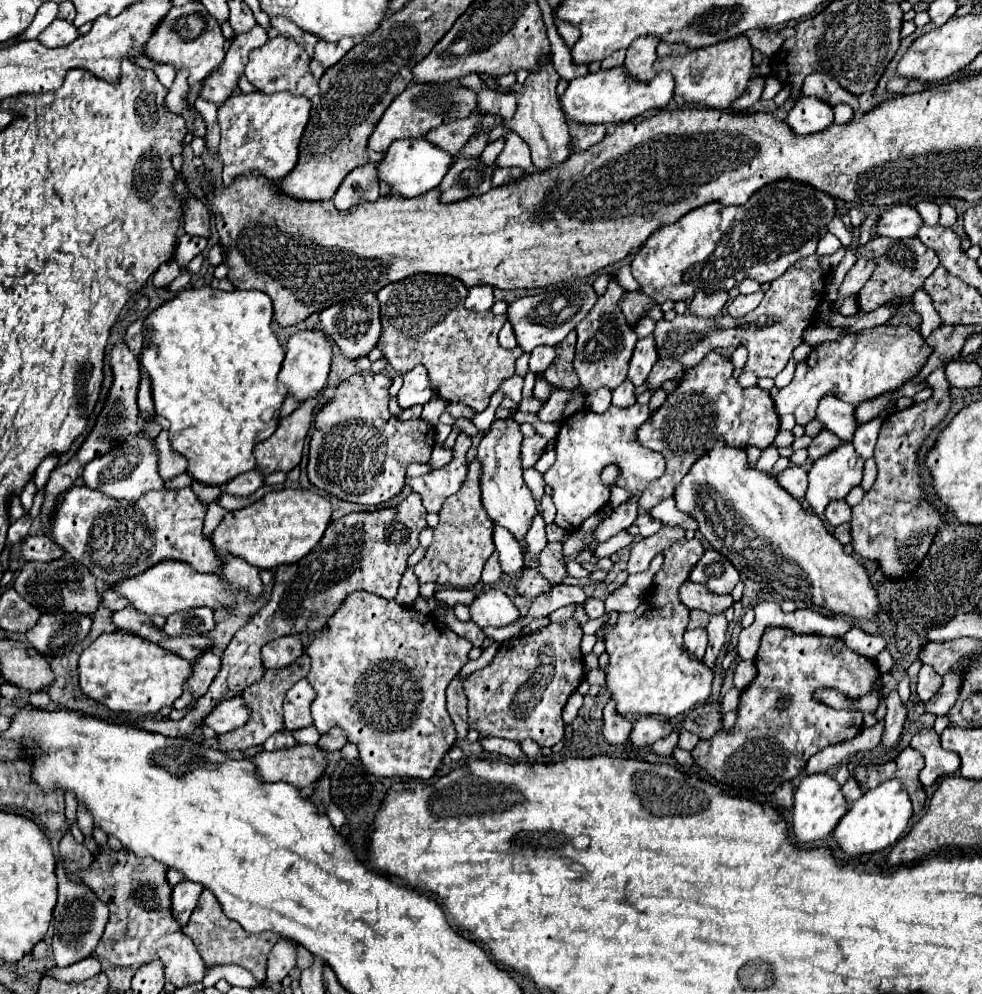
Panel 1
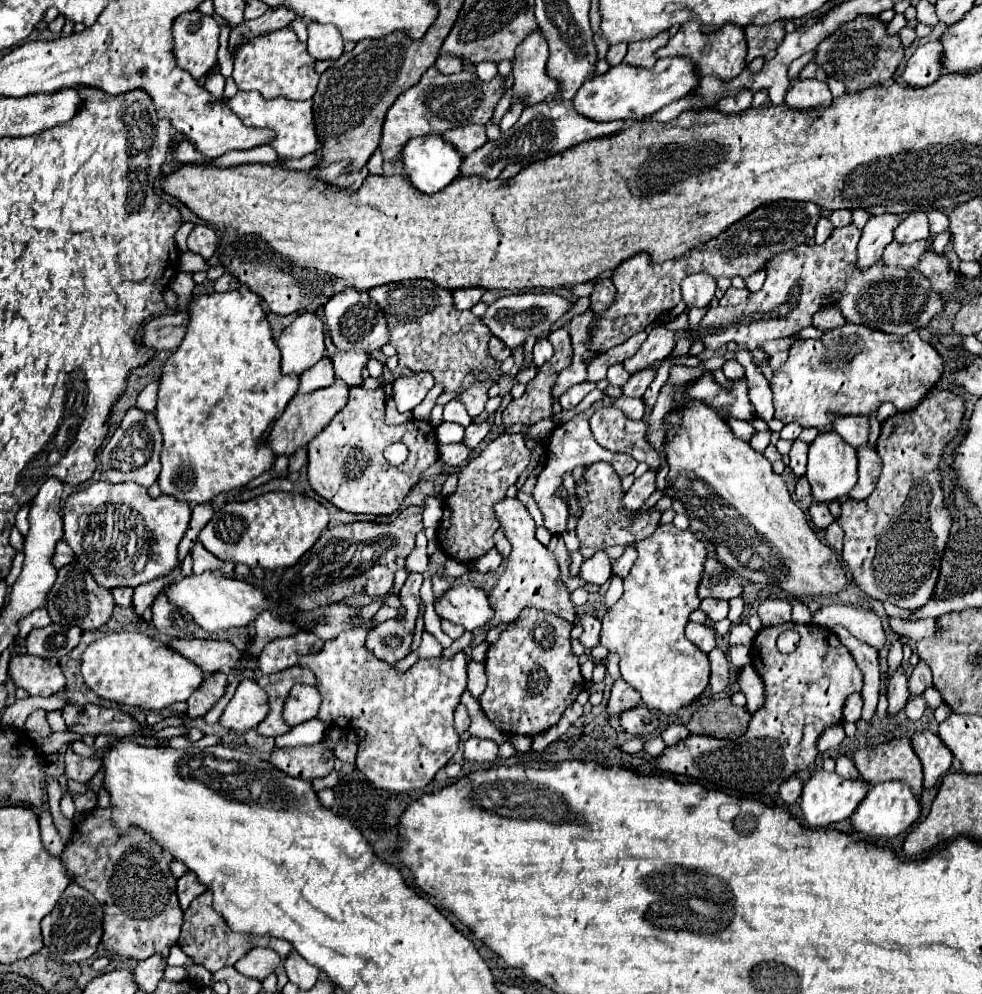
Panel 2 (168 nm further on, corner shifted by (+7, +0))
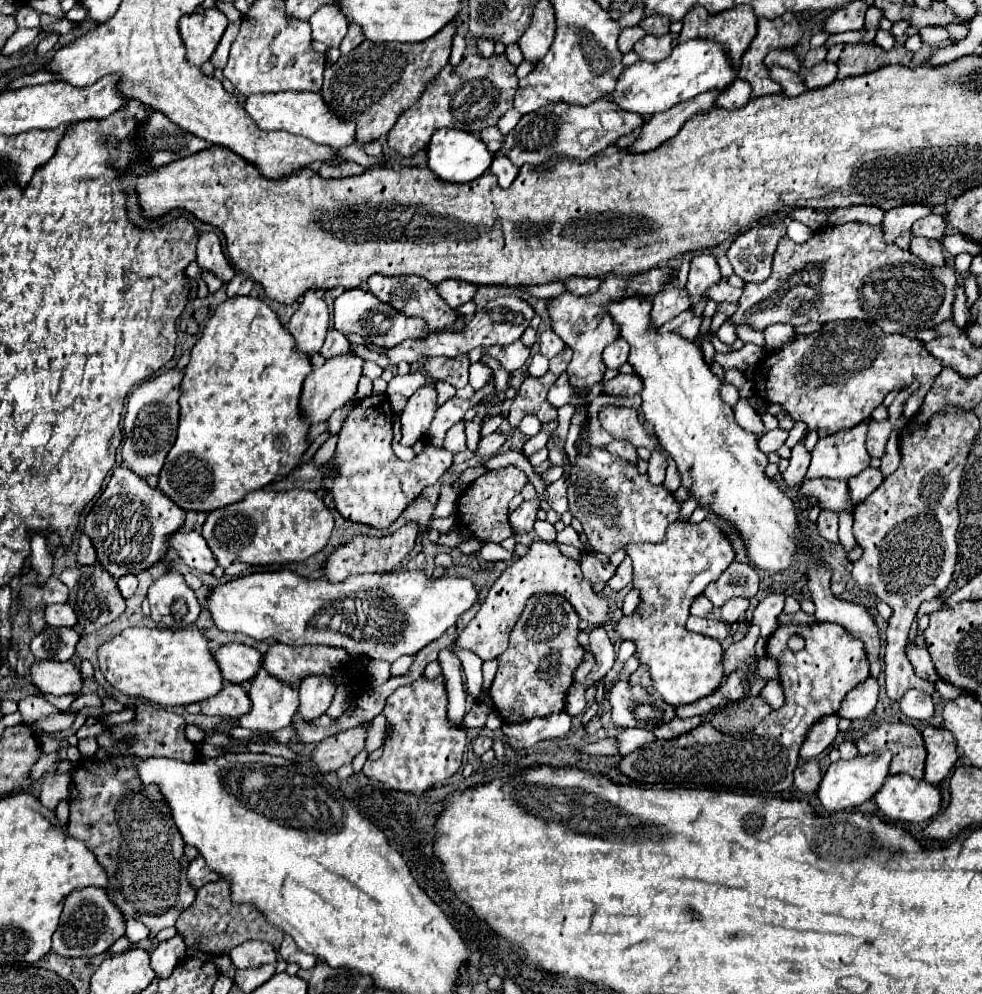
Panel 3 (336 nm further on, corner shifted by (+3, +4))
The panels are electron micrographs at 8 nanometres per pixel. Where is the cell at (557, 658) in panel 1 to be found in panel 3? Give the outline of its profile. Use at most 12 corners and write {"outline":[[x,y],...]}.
{"outline":[[533,595],[489,689],[503,721],[565,709],[579,615]]}

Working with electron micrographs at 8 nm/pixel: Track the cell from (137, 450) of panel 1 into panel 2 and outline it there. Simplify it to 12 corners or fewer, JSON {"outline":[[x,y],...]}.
{"outline":[[133,405],[101,451],[109,483],[149,487],[161,471],[161,429]]}

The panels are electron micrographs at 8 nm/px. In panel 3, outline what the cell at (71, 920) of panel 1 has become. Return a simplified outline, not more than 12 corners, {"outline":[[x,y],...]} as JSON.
{"outline":[[101,887],[71,891],[53,933],[63,957],[105,953],[125,919]]}

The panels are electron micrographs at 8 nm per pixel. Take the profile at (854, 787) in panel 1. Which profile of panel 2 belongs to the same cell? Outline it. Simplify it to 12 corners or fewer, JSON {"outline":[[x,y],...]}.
{"outline":[[837,757],[837,771],[845,779],[859,777],[853,759]]}

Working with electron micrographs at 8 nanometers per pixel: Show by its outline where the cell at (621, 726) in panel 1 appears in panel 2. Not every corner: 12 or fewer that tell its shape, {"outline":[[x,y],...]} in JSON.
{"outline":[[623,679],[615,681],[609,715],[637,707],[641,695]]}

